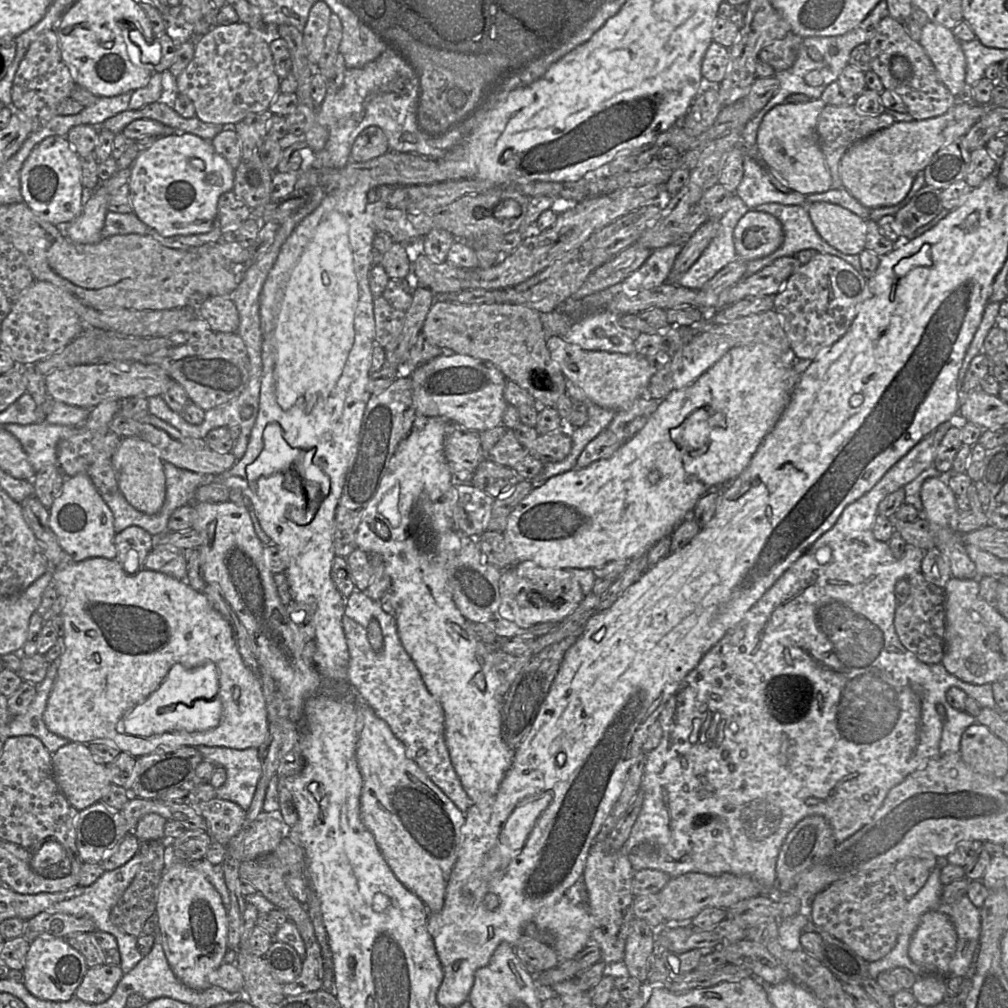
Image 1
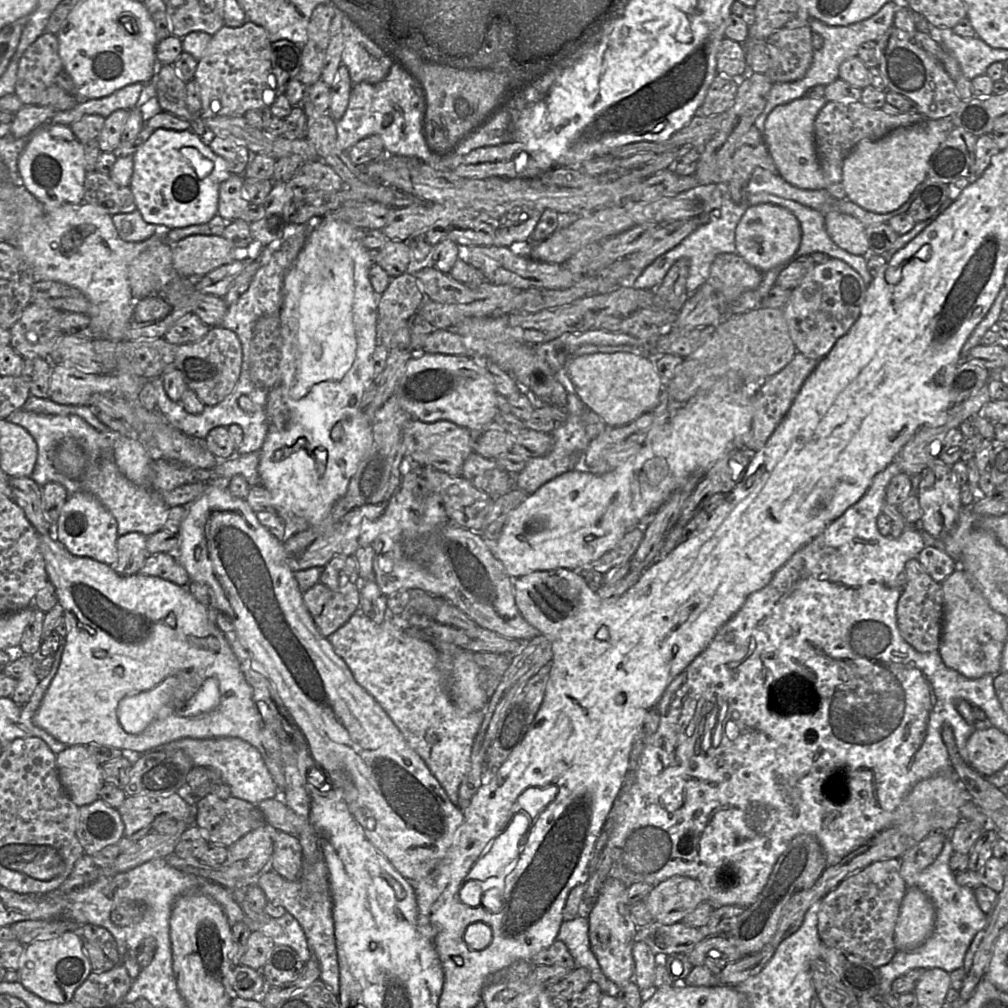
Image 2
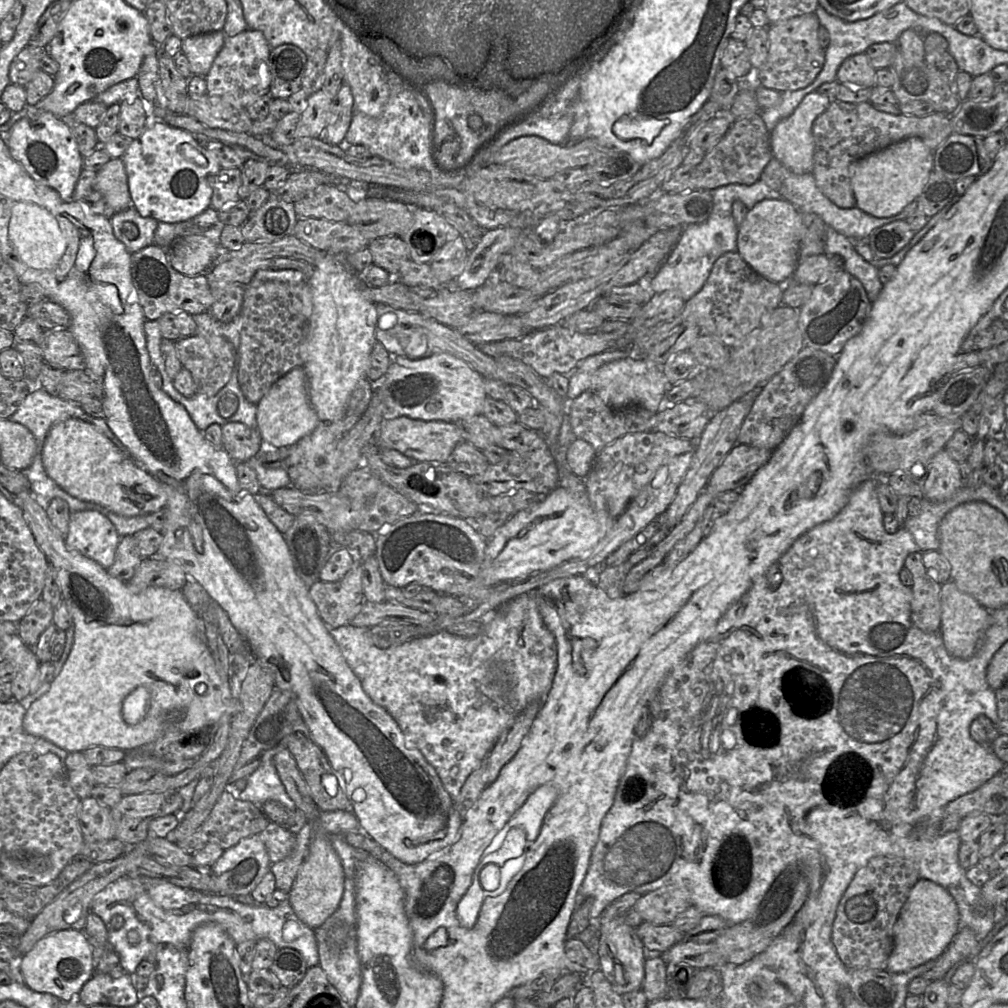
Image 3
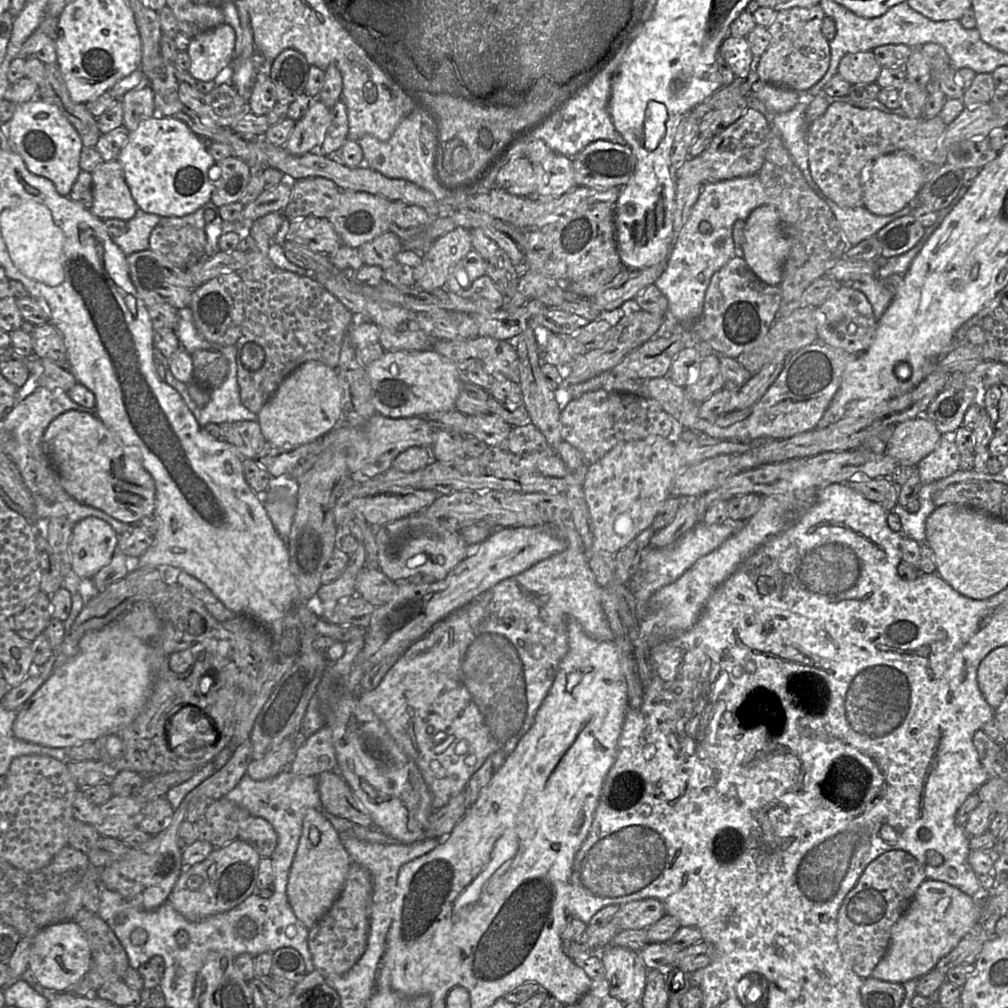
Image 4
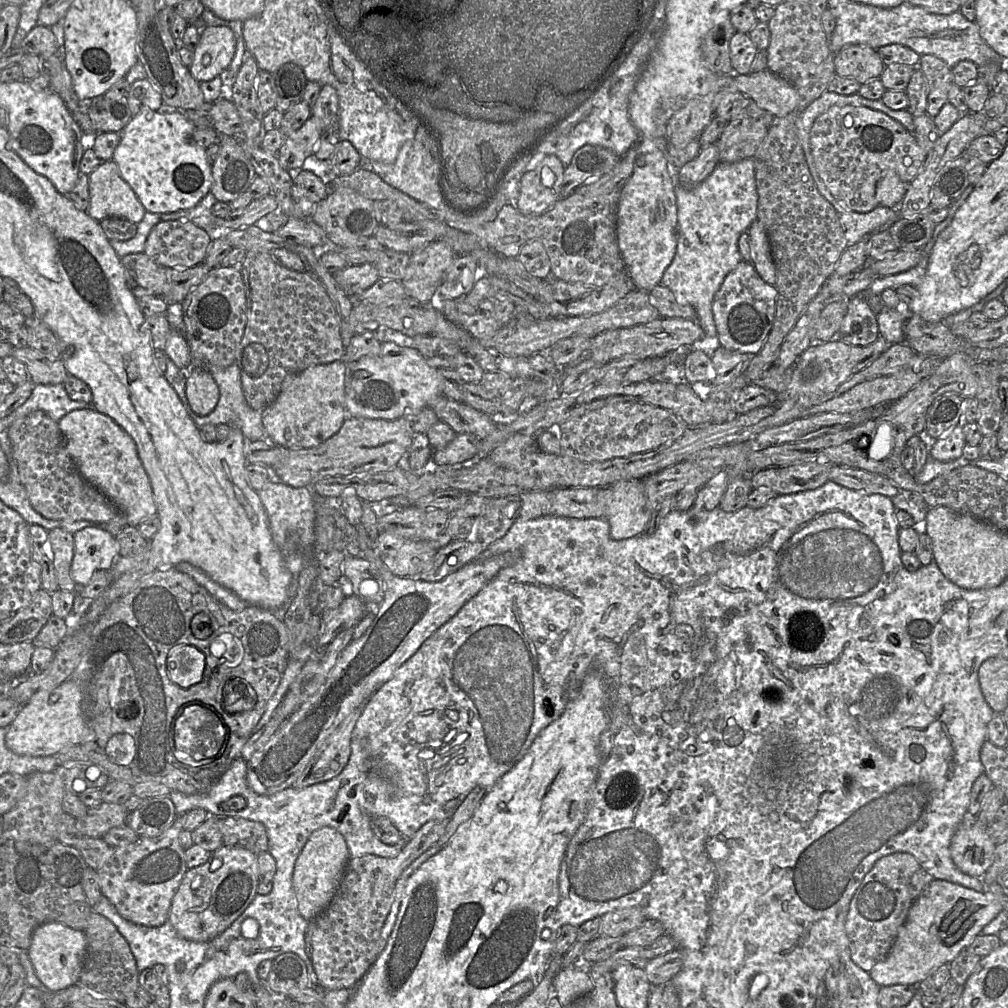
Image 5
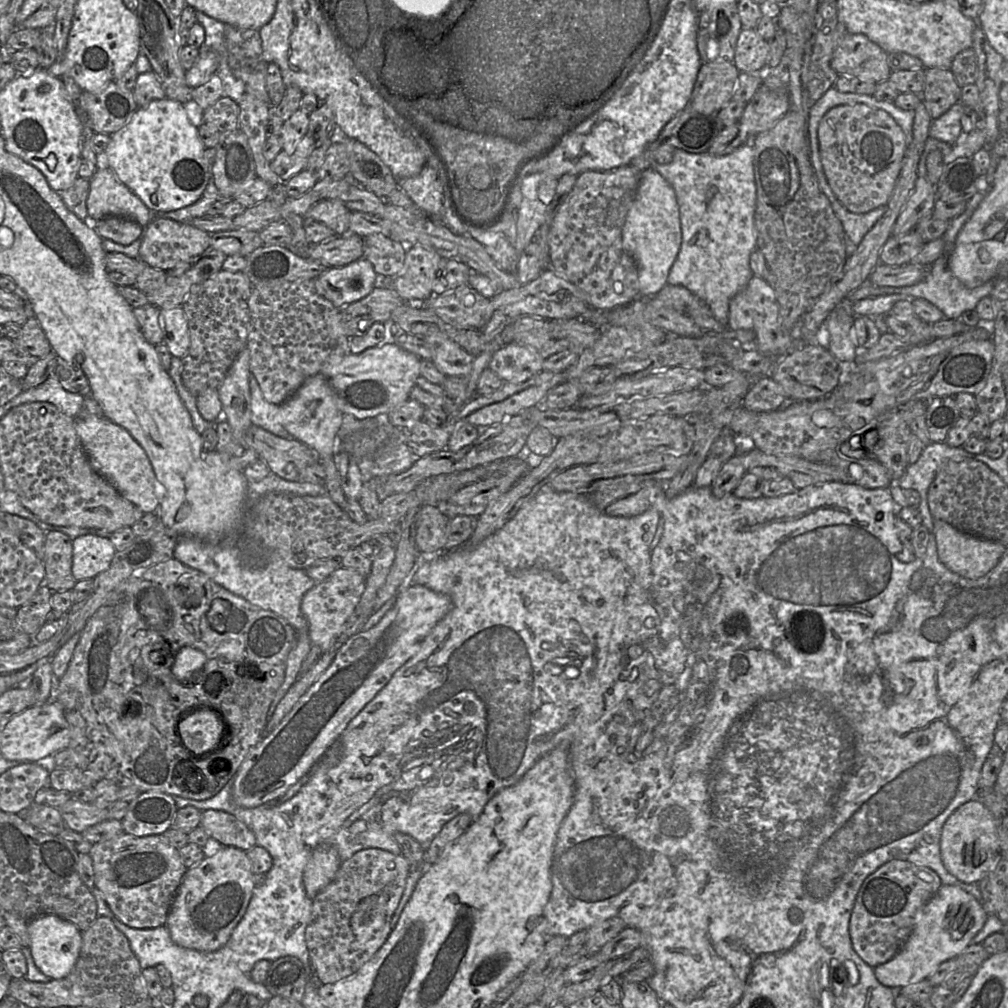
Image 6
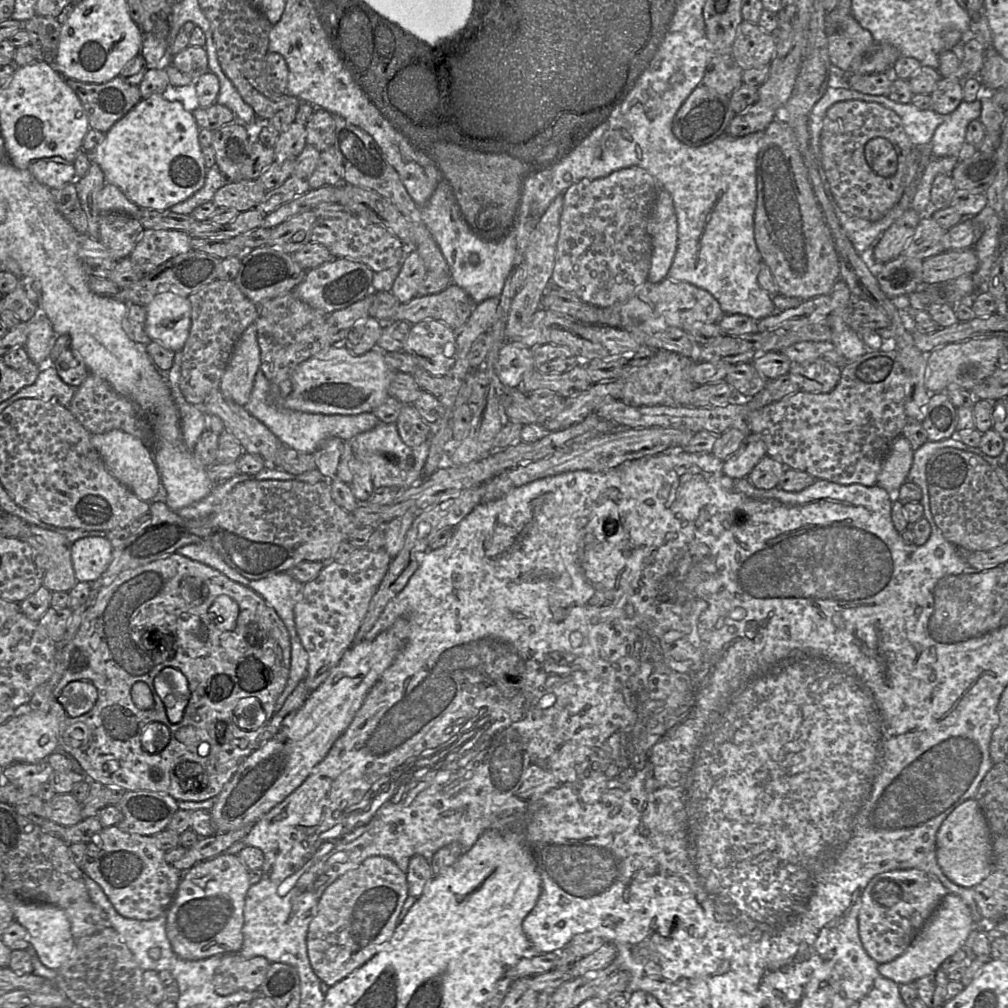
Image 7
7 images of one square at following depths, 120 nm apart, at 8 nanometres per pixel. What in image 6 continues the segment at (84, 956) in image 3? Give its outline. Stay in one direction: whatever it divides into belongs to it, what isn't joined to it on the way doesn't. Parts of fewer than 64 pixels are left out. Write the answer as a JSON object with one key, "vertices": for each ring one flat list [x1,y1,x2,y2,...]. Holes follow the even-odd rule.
{"vertices":[[53,914,32,918,28,922,30,951,37,968,50,979,63,979,73,969,82,945,82,932,71,922]]}

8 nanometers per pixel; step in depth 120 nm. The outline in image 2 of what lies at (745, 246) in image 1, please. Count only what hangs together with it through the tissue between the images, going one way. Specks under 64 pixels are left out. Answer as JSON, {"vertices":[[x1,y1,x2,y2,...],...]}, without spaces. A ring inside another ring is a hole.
{"vertices":[[769,203,749,206,735,229,737,254,762,273,788,262,800,241,801,229,797,218,787,209]]}

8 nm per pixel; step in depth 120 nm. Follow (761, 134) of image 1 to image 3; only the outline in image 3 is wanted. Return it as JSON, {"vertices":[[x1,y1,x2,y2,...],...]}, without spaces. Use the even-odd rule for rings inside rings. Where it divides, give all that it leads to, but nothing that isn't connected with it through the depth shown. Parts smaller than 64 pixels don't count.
{"vertices":[[816,91,807,94,794,112,777,123,770,132,770,147,772,155,784,167,795,174,812,173,814,140,812,126,814,120,822,114,830,104,827,96]]}

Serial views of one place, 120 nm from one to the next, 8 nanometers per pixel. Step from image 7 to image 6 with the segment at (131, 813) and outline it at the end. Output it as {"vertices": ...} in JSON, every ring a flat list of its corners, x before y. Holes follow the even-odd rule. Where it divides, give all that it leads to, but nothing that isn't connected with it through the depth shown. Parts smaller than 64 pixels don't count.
{"vertices":[[158,791,144,792,129,802,122,820,123,831,137,837,163,835,172,827,177,810,173,796]]}

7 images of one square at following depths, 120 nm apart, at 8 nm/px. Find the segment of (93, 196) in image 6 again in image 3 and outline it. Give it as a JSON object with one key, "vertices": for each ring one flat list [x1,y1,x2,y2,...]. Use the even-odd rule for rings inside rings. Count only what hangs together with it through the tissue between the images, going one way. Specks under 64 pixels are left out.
{"vertices":[[111,158,96,174,98,188,107,204,115,212,125,210,131,205,127,174,122,158]]}

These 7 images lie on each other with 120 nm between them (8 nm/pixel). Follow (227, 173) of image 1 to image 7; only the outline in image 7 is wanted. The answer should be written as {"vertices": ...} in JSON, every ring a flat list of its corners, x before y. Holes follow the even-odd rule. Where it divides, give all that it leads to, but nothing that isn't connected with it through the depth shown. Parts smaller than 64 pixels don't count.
{"vertices":[[152,94,117,121,104,140,88,153,102,169,106,182,117,186,138,207,170,209,204,185,208,169,198,140,199,129,193,114,181,102]]}

